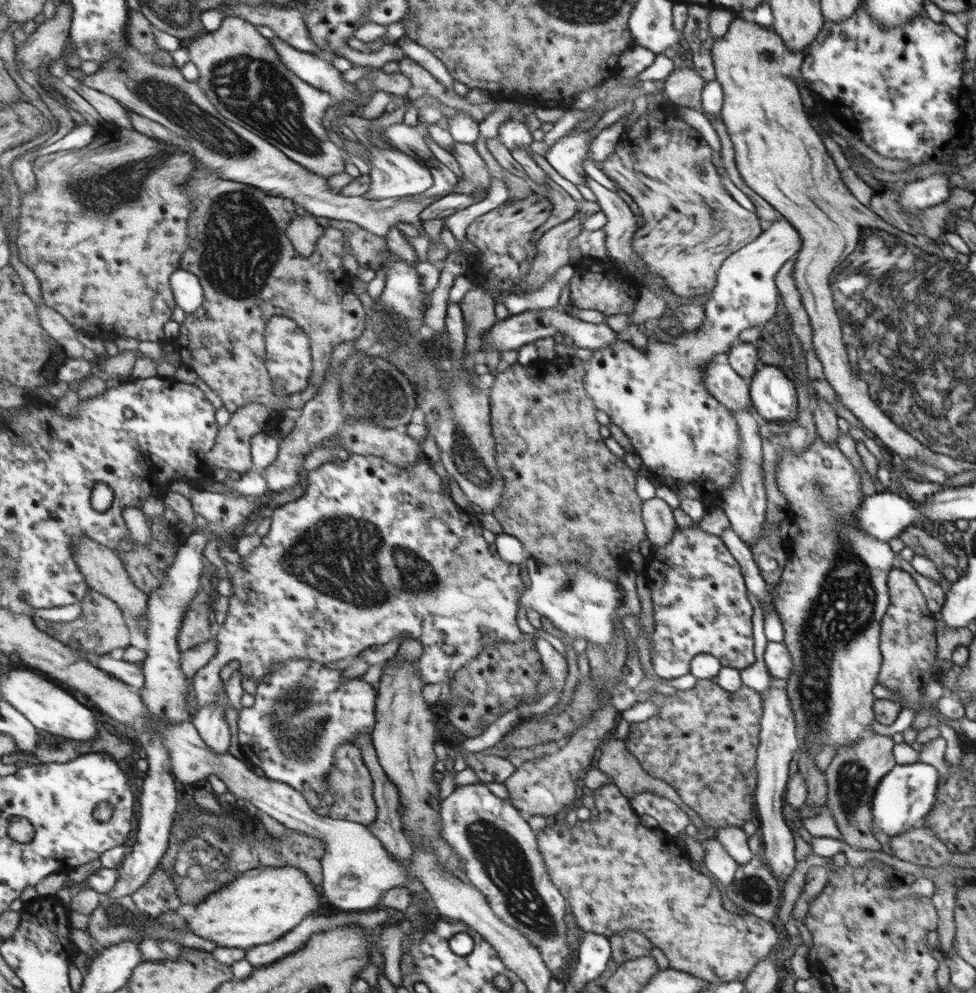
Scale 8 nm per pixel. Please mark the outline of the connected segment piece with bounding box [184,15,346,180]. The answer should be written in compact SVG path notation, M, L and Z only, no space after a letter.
M230 15L222 20L221 27L217 31L206 32L203 36L189 42L190 45L184 43L184 46L188 48L191 60L198 66L200 72L198 81L205 89L204 94L213 99L218 110L226 115L230 122L241 123L242 126L263 135L294 161L328 180L334 178L336 174L346 174L345 154L342 154L340 146L330 138L333 134L332 129L324 124L326 112L334 104L333 94L320 90L300 78L283 61L272 40L266 38L253 22L240 15Z

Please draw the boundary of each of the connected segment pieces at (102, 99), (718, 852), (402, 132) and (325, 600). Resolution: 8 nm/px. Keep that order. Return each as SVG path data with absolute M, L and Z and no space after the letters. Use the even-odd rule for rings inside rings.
M78 80L74 89L93 105L105 121L113 122L121 128L136 129L129 108L111 94L88 86L82 80Z
M717 838L703 840L701 846L705 852L702 862L704 869L718 878L724 886L730 885L739 864L727 853Z
M418 120L414 127L409 125L393 124L384 132L386 143L396 151L407 153L418 160L428 160L433 157L430 148L428 148L425 139L428 137L428 123L420 123Z
M340 454L337 459L327 461L317 469L309 471L307 478L309 487L305 494L295 501L280 506L272 518L272 527L262 544L248 557L242 557L245 569L241 570L228 562L232 594L228 596L229 609L226 614L226 622L218 627L218 655L208 666L200 670L191 684L198 707L231 705L231 702L227 701L227 696L220 696L222 686L219 677L224 667L233 660L240 661L242 664L242 674L251 676L260 682L265 676L272 674L272 671L280 663L299 659L312 659L324 663L324 665L340 660L351 661L352 658L358 657L364 650L368 650L374 645L388 644L400 636L408 635L409 639L422 643L421 658L414 662L418 664L421 678L425 679L426 685L442 685L442 683L448 685L452 677L456 676L456 673L474 660L478 654L481 654L486 645L514 643L524 636L516 622L516 611L522 593L527 589L520 575L520 567L502 560L498 553L490 552L488 542L482 538L482 528L470 524L468 514L464 514L464 520L462 520L460 508L454 504L450 493L444 492L442 478L428 464L422 464L422 460L418 460L414 465L402 467L378 455ZM482 629L488 631L488 636L481 633Z

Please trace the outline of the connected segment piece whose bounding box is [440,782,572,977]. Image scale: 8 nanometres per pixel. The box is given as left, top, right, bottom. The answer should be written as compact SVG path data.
M482 782L455 785L454 791L441 801L440 815L441 833L450 848L461 858L468 881L486 897L492 913L536 946L545 965L552 970L551 976L558 976L556 970L566 968L572 960L572 952L566 944L566 900L552 882L539 846L536 846L537 834L522 820L512 802L495 796Z

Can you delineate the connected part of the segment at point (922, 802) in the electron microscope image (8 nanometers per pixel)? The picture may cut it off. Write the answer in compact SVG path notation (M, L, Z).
M929 763L900 765L886 776L880 784L872 800L873 829L876 833L884 833L890 837L908 832L921 824L937 803L939 772Z

